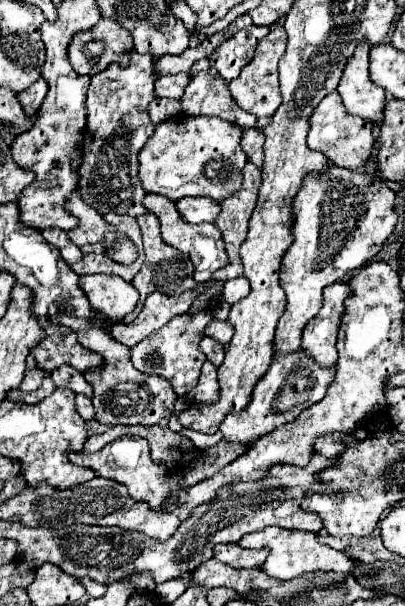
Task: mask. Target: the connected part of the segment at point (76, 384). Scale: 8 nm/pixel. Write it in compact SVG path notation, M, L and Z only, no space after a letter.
M69 365L57 367L57 369L51 373L51 377L53 377L53 381L55 381L57 387L71 389L71 391L75 391L75 393L83 393L83 395L87 395L89 399L93 397L93 387L85 381L85 377L83 377L79 371L75 371L75 369L69 367Z

